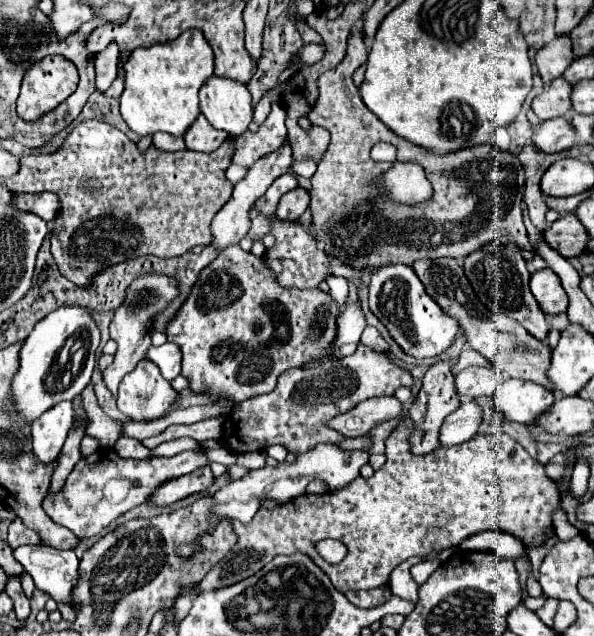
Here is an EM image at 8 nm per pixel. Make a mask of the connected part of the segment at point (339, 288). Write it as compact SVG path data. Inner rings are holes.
M329 275L329 277L327 277L327 285L331 287L331 297L333 297L339 305L345 305L345 301L347 301L347 279Z

